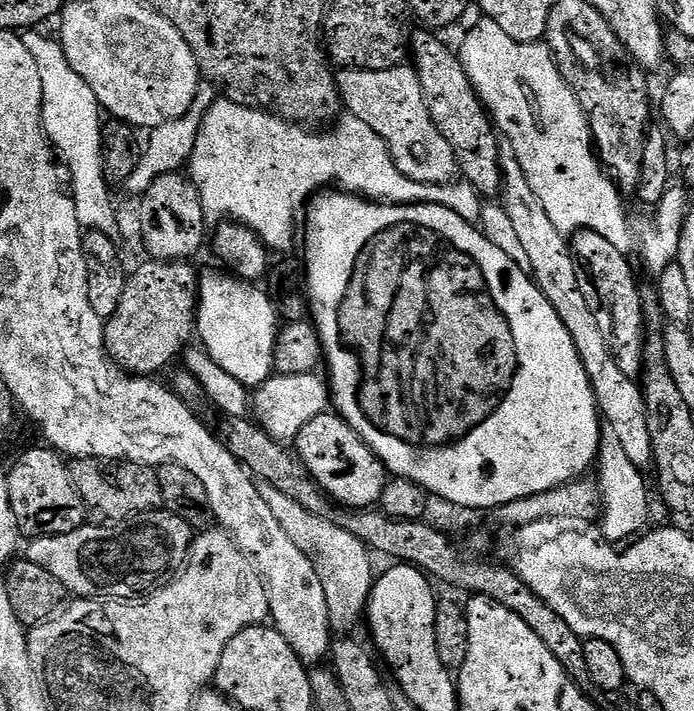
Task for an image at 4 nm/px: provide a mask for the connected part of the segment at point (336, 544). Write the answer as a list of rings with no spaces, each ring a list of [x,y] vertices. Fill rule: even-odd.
[[[261,483],[259,485],[262,502],[278,520],[278,526],[286,530],[289,538],[294,538],[294,546],[302,550],[318,570],[318,578],[322,578],[322,590],[326,590],[326,610],[328,611],[328,625],[333,633],[352,634],[356,622],[365,615],[368,607],[368,597],[372,594],[374,571],[370,549],[362,541],[338,527],[327,515],[316,515],[307,512],[294,498],[286,498],[282,490],[274,486]]]

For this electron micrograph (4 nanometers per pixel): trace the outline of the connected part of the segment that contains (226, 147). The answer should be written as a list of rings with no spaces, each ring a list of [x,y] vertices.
[[[218,98],[202,118],[202,130],[198,130],[198,142],[194,142],[194,154],[188,159],[186,172],[192,185],[198,190],[205,217],[231,218],[237,224],[246,225],[258,236],[265,248],[276,253],[284,252],[291,246],[296,215],[299,212],[301,215],[305,205],[325,186],[335,186],[362,197],[384,197],[393,204],[415,202],[441,204],[447,208],[453,207],[452,199],[455,196],[466,192],[465,185],[460,182],[419,184],[397,171],[391,173],[391,180],[384,175],[392,167],[392,155],[386,142],[382,142],[382,138],[378,138],[378,134],[374,134],[374,130],[370,130],[370,126],[366,126],[362,118],[344,114],[327,130],[309,130],[299,124],[281,120],[270,112],[261,112],[259,108],[238,106],[234,102]]]

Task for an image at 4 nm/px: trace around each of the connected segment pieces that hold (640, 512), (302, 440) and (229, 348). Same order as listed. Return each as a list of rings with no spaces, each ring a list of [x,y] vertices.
[[[606,421],[600,423],[599,468],[600,484],[598,480],[598,488],[602,505],[601,532],[611,544],[619,544],[618,542],[622,540],[624,540],[623,542],[629,541],[644,530],[642,528],[648,520],[650,510],[648,488],[643,478],[645,476],[643,471],[634,466],[630,458],[623,452],[623,445],[616,436],[615,428],[612,428],[612,425]]]
[[[329,410],[318,414],[318,418],[310,418],[306,426],[296,435],[294,452],[305,471],[316,483],[316,487],[324,493],[329,501],[335,502],[341,509],[375,509],[382,498],[382,490],[388,485],[390,473],[383,462],[376,457],[359,434],[345,422],[335,411]]]
[[[216,268],[201,271],[198,276],[195,335],[201,340],[203,351],[218,362],[230,378],[238,378],[245,388],[255,390],[274,372],[272,363],[278,331],[276,307],[263,287]]]

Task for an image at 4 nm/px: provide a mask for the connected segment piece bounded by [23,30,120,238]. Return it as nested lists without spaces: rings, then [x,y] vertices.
[[[40,30],[25,31],[23,38],[26,50],[30,50],[30,55],[38,66],[38,75],[42,78],[44,134],[59,163],[66,169],[74,214],[78,214],[81,229],[113,238],[119,237],[120,220],[116,217],[115,206],[112,205],[113,189],[102,170],[102,109],[98,98],[94,98],[94,90],[86,86],[85,80],[76,73],[74,66],[66,62],[66,54],[59,39],[52,37],[51,40],[50,37],[43,36]]]

